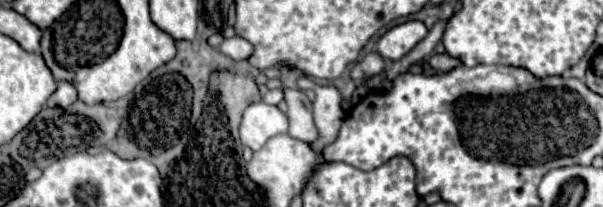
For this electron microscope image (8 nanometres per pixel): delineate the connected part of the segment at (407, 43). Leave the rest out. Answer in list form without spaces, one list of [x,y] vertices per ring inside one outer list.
[[[407,21],[393,29],[389,29],[377,43],[377,51],[383,59],[399,61],[405,53],[409,53],[423,37],[427,35],[427,27],[421,21]]]

